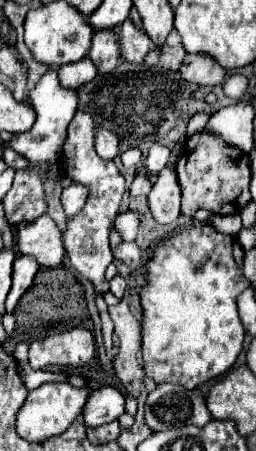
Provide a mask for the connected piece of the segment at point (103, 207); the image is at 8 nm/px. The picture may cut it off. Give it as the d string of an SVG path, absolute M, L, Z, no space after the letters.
M78 110L68 126L68 138L66 138L64 150L62 150L62 166L64 166L66 176L74 184L82 184L90 192L88 192L84 208L74 218L68 220L68 228L62 238L64 238L64 248L66 248L66 254L70 256L72 266L82 276L92 280L94 288L104 294L108 290L108 282L104 280L104 270L114 260L112 250L110 250L110 232L114 230L114 218L120 212L126 184L124 184L124 176L118 172L116 164L106 162L96 154L94 136L96 136L94 118L88 112Z

